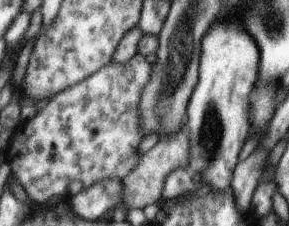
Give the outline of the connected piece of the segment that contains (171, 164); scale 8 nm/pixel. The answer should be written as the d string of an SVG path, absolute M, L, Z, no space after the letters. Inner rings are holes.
M186 130L177 132L168 138L162 138L154 147L142 153L135 167L122 179L123 197L121 205L126 209L140 208L144 209L151 204L157 204L161 201L162 185L165 184L165 178L181 165L189 160L189 135Z

